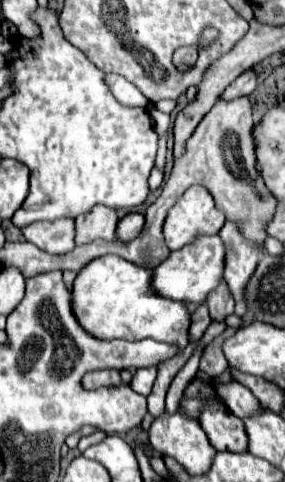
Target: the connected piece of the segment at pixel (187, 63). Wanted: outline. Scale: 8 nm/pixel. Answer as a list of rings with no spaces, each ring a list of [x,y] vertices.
[[[183,46],[177,48],[177,52],[173,54],[173,64],[177,64],[177,68],[181,70],[189,70],[197,62],[197,56],[199,56],[197,46]]]

